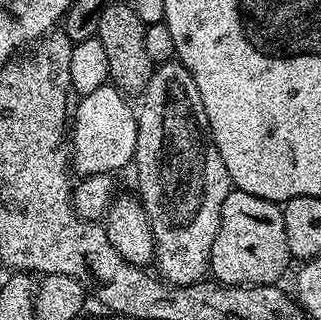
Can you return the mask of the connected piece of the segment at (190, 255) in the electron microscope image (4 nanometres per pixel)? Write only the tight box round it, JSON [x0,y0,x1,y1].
[133,60,233,286]

